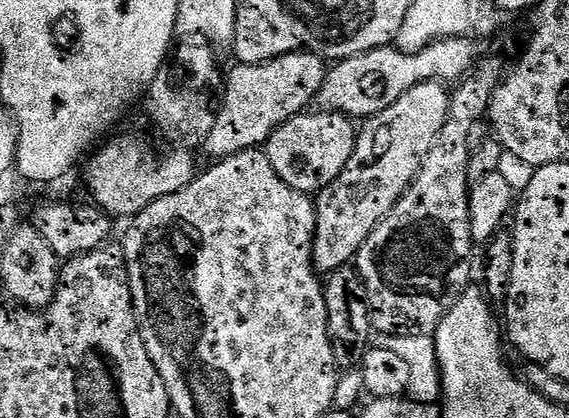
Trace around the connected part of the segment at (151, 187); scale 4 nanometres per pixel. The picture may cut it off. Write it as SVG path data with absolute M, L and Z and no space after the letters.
M120 136L117 140L111 140L87 161L88 192L93 196L91 199L95 207L109 217L136 216L158 198L166 198L178 190L188 188L198 175L191 151L172 150L169 156L160 157L158 153L152 152L146 141L136 136Z

